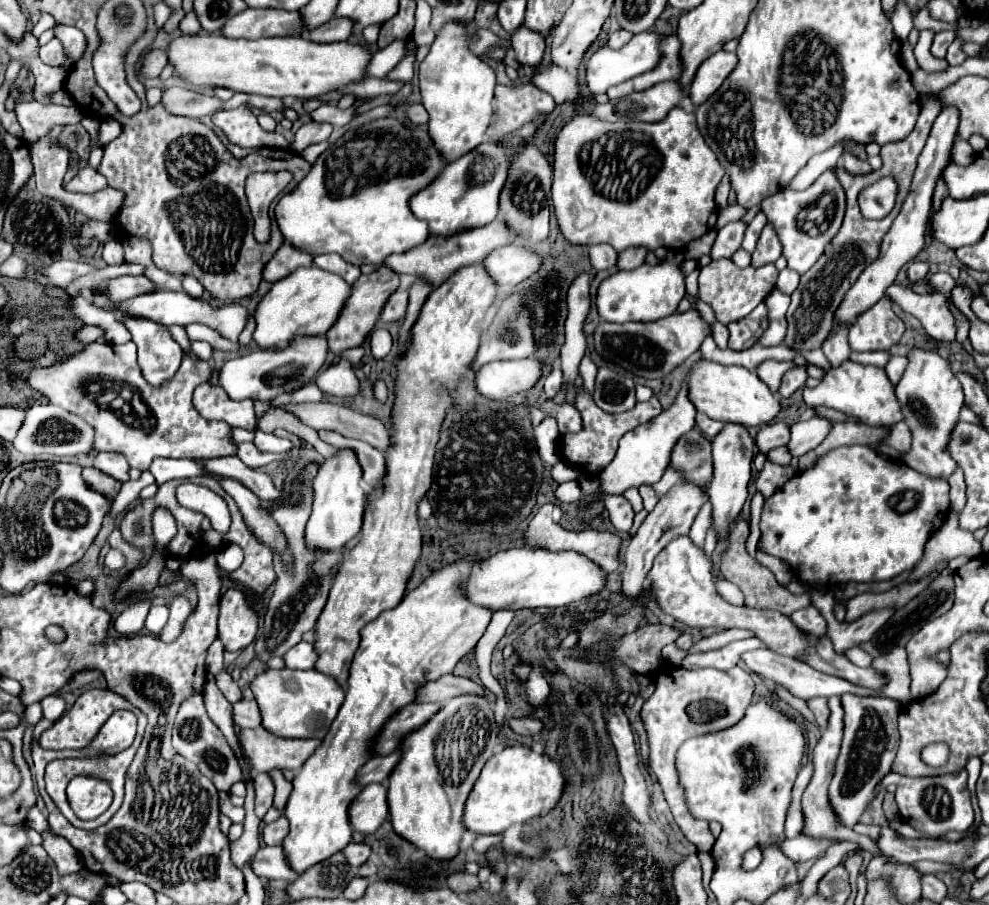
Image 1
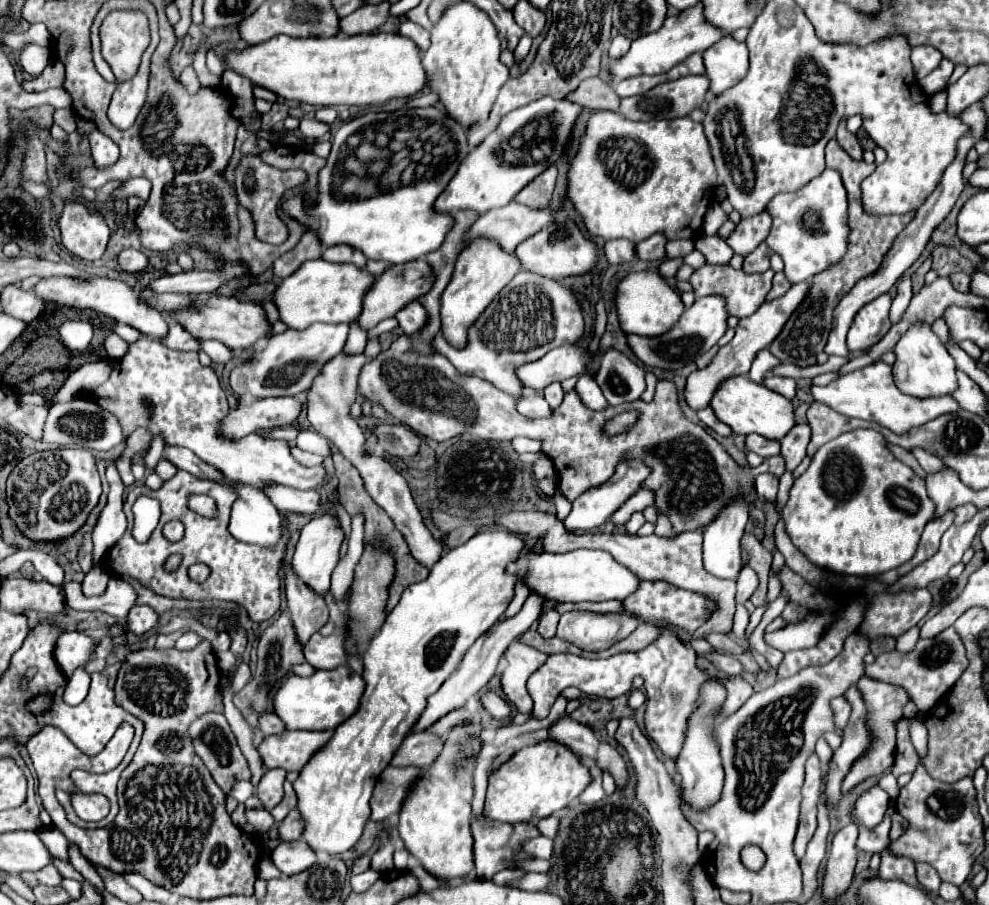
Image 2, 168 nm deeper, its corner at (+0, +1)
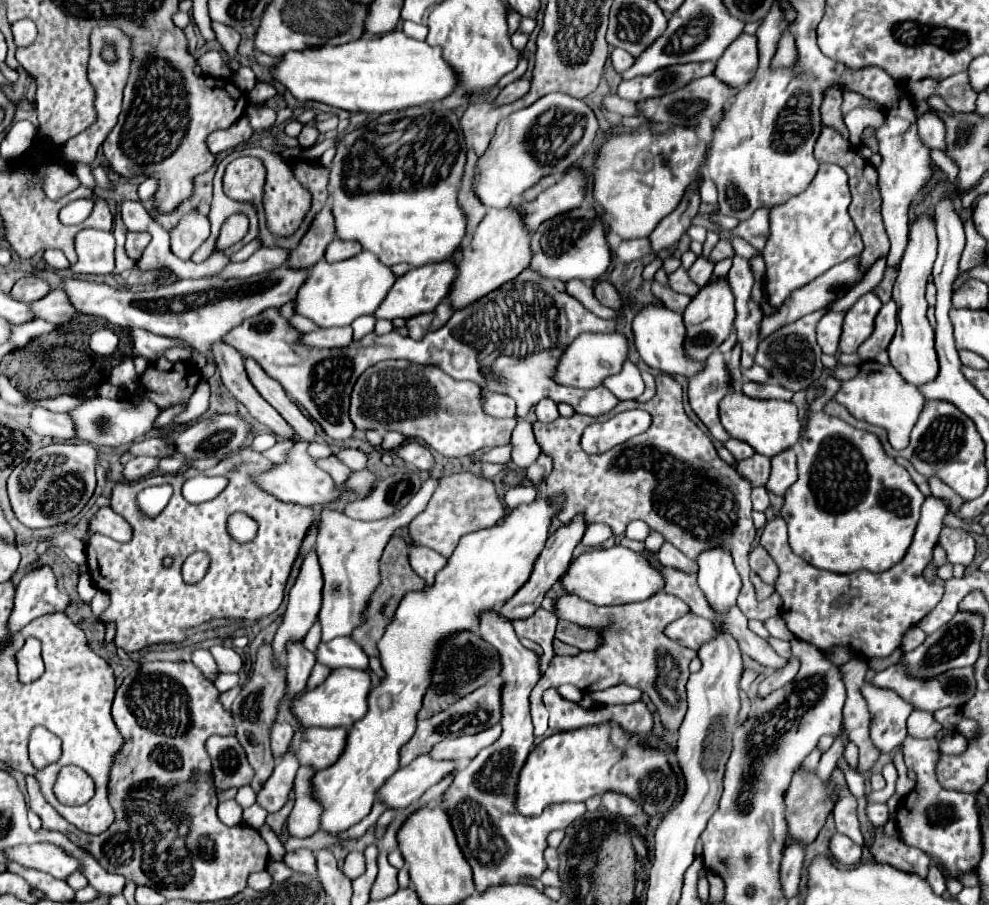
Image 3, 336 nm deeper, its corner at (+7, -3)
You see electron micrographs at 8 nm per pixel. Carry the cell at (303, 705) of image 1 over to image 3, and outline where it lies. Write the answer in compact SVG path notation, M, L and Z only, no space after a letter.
M336 668L330 672L326 682L294 698L290 702L290 712L294 714L298 722L302 722L302 726L322 726L322 728L344 726L348 728L366 714L368 690L370 690L370 676L366 672L352 670L352 668Z

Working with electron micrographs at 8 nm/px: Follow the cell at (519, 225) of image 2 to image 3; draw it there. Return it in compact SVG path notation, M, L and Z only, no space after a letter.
M570 168L554 186L544 190L536 200L532 202L514 202L512 208L520 208L524 226L530 234L544 222L558 214L564 214L566 210L574 210L582 204L584 198L586 180L580 170Z

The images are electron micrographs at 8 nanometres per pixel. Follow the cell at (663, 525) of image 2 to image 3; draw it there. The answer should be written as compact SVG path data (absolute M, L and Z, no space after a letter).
M664 542L660 552L658 552L658 558L664 566L674 566L674 568L680 568L680 570L686 570L686 572L696 572L698 566L694 560L686 558L676 546L672 546L670 542Z

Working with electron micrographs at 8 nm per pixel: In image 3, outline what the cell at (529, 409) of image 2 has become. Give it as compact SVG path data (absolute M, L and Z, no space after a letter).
M482 390L484 396L484 410L494 418L514 418L516 416L516 402L510 396L494 394L488 390Z

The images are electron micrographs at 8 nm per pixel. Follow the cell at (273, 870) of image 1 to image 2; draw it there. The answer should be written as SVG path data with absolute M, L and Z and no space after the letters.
M293 840L293 842L281 842L273 850L271 860L283 874L291 876L313 866L317 862L317 856L313 850L309 850L309 846L305 846L305 840Z

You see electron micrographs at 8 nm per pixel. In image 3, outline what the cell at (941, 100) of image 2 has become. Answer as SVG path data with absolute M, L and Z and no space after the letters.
M928 110L924 114L920 114L918 118L918 134L920 138L924 138L924 142L930 146L930 148L938 148L938 150L946 150L946 126L944 126L944 120Z

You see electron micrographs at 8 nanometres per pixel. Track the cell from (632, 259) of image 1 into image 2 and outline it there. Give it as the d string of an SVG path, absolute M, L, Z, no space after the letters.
M653 234L651 238L637 244L637 256L643 260L661 260L665 256L665 234Z

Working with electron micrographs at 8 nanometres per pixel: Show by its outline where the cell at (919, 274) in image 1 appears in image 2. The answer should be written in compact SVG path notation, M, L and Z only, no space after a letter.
M903 278L899 282L899 286L897 286L897 296L895 296L893 306L891 306L891 314L889 314L891 324L897 324L903 318L909 302L911 302L911 296L913 296L913 292L911 292L911 278Z

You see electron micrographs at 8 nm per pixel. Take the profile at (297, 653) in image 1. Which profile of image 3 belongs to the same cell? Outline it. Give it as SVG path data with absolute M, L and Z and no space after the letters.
M334 638L330 642L320 642L316 650L316 662L328 668L358 668L364 670L368 666L368 656L362 652L358 644L350 638Z

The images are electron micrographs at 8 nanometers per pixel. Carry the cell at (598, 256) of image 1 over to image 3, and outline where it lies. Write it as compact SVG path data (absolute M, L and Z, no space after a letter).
M642 238L642 240L626 240L626 242L620 242L614 248L614 254L622 262L632 262L632 260L638 260L638 258L644 258L646 254L650 254L648 248L650 246L648 246L646 238Z

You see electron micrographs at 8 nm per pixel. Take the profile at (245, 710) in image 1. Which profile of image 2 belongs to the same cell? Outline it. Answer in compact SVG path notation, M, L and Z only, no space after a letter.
M267 712L267 714L261 716L261 730L263 730L267 736L271 736L271 734L281 734L281 732L285 732L287 728L285 728L285 724L281 722L281 718L279 718L275 712Z

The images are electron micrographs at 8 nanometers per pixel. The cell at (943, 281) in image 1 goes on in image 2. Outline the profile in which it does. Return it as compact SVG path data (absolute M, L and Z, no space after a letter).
M957 272L957 274L951 274L951 284L959 290L959 292L965 292L969 294L971 292L971 276L965 274L965 272Z

